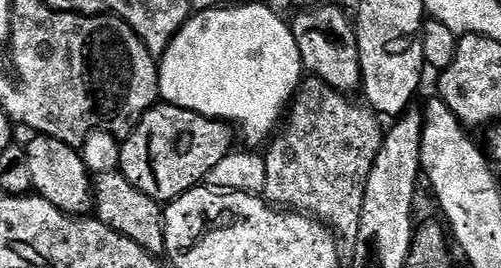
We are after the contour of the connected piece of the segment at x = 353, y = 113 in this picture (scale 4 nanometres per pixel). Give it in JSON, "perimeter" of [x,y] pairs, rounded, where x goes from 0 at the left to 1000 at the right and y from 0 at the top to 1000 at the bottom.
{"perimeter":[[[611,287],[585,354],[565,481],[535,534],[537,563],[529,560],[525,575],[533,634],[527,735],[547,772],[599,791],[647,836],[683,892],[689,884],[697,896],[711,892],[717,866],[725,806],[725,731],[733,716],[733,657],[741,657],[741,627],[749,612],[749,582],[764,511],[762,444],[743,407],[727,392],[711,396],[705,373],[699,354],[681,351],[645,299]]]}

